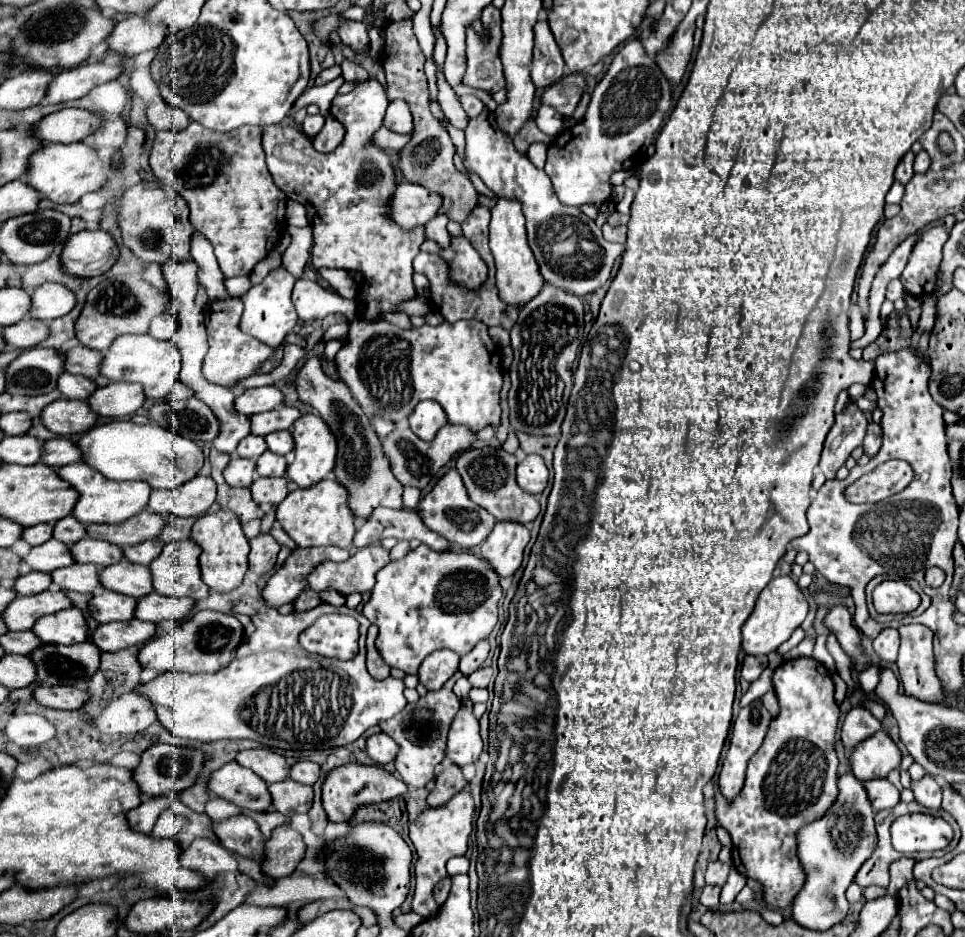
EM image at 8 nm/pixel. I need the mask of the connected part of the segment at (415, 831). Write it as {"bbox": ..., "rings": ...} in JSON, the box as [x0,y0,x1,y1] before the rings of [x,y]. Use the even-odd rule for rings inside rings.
{"bbox":[409,790,475,918],"rings":[[[461,790],[455,794],[447,804],[439,808],[425,808],[415,822],[409,826],[409,838],[417,850],[417,866],[415,866],[415,896],[413,896],[413,912],[421,914],[423,918],[435,916],[439,906],[433,900],[433,886],[447,876],[445,864],[453,856],[463,856],[467,852],[467,840],[473,830],[473,813],[475,805],[471,794],[467,790]]]}

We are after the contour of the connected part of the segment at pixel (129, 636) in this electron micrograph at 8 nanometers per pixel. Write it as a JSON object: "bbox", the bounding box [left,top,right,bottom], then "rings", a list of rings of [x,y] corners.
{"bbox":[91,620,155,652],"rings":[[[127,620],[127,622],[109,622],[99,624],[97,630],[91,634],[91,640],[103,652],[119,652],[123,648],[145,644],[155,634],[155,624],[145,620]]]}

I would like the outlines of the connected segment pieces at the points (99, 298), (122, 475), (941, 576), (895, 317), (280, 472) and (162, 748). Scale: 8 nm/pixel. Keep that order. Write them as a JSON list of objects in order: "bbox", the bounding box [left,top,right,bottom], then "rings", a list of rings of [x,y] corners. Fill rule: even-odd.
[{"bbox":[75,274,171,352],"rings":[[[121,274],[107,278],[87,294],[81,316],[75,322],[75,336],[83,346],[105,352],[121,334],[145,334],[149,330],[151,318],[167,312],[169,300],[171,296],[167,292],[151,286],[139,276]]]},{"bbox":[77,420,203,488],"rings":[[[115,420],[99,424],[87,430],[77,448],[83,454],[83,462],[111,480],[143,480],[151,488],[179,488],[193,480],[203,468],[201,448],[187,438],[181,438],[159,424],[135,424],[131,420]]]},{"bbox":[925,567,945,588],"rings":[[[931,567],[925,571],[926,584],[932,588],[940,587],[945,580],[945,573],[938,567]]]},{"bbox":[863,310,913,360],"rings":[[[907,310],[893,312],[889,316],[889,326],[885,328],[883,336],[879,336],[871,346],[863,350],[863,360],[875,360],[881,352],[895,352],[907,348],[911,344],[913,328],[907,316]]]},{"bbox":[257,450,287,476],"rings":[[[269,450],[263,452],[263,456],[259,456],[257,460],[257,474],[259,476],[285,476],[287,470],[287,462],[283,456],[277,456]]]},{"bbox":[133,744,205,796],"rings":[[[155,744],[147,748],[141,754],[141,762],[137,768],[133,768],[133,780],[139,786],[139,792],[147,796],[161,796],[167,794],[167,790],[185,790],[195,782],[195,776],[203,768],[205,756],[199,750],[189,748],[175,748],[171,744]]]}]

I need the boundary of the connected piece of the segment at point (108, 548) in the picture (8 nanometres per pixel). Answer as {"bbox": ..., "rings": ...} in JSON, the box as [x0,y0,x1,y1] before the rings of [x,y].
{"bbox":[71,538,123,568],"rings":[[[83,538],[71,546],[71,556],[77,564],[95,564],[99,568],[105,568],[119,562],[123,558],[123,552],[115,544]]]}

